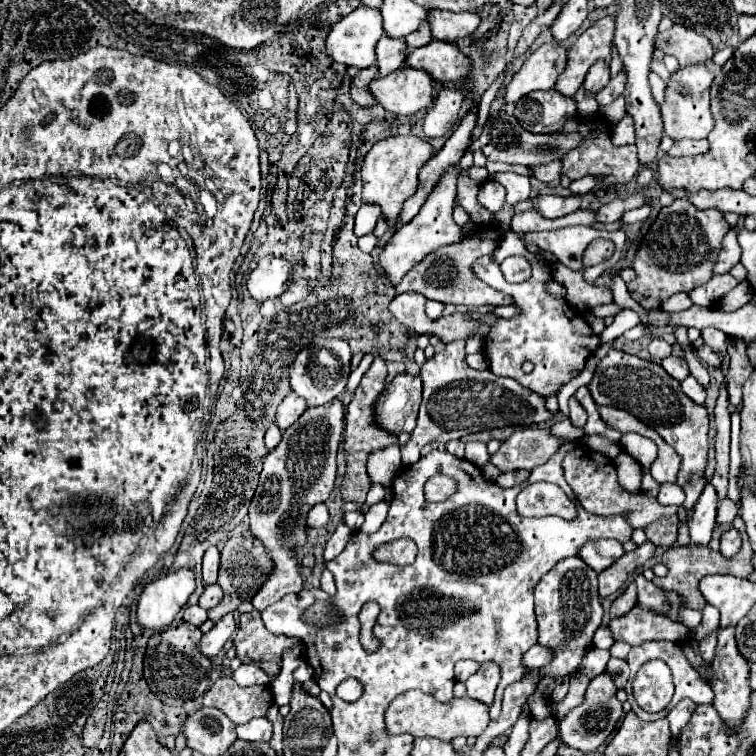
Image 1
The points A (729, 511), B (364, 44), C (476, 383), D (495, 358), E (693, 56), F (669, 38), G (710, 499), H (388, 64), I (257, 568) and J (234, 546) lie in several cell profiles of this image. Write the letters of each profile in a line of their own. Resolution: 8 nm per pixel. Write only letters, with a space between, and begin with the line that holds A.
A
B
C
D
E F
G
H
I J

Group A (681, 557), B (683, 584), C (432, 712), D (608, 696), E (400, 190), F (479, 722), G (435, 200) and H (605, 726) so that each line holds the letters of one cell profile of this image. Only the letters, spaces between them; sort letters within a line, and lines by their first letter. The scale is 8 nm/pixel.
A B
C F
D H
E
G

